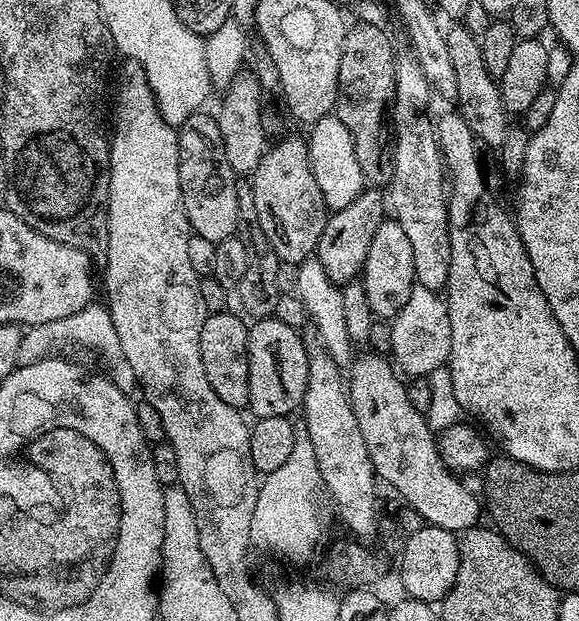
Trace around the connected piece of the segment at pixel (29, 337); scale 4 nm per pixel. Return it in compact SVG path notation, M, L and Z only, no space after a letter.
M93 302L87 304L82 310L70 314L66 318L58 318L54 322L45 324L33 324L21 335L19 359L31 362L49 355L48 352L55 344L68 340L74 344L82 344L86 348L94 348L98 355L108 363L107 371L111 380L133 380L136 375L126 362L126 354L122 354L122 342L118 342L118 330L114 330L112 315L108 313L103 303Z

